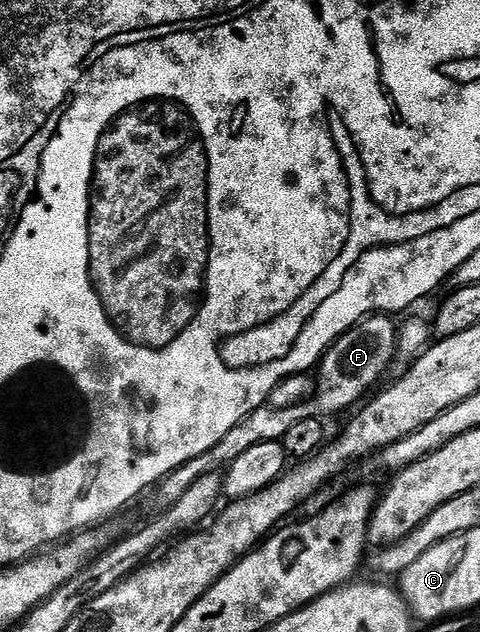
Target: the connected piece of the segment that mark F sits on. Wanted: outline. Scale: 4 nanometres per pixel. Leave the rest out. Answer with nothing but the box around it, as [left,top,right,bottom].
[157,313,399,507]

